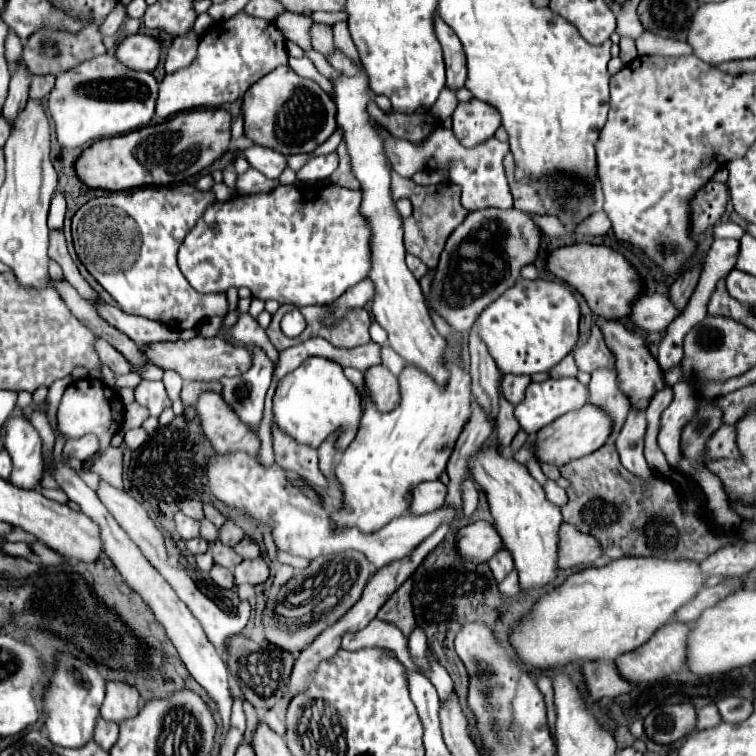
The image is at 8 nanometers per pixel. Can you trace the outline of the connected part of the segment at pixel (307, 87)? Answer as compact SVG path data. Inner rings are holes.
M282 65L256 81L242 97L244 135L262 145L274 149L286 157L298 153L312 153L322 145L336 129L334 101L312 79L302 79L288 65Z

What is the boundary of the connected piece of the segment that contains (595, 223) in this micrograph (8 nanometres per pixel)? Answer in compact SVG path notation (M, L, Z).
M596 211L576 229L576 233L586 235L606 235L608 231L610 231L610 219L604 215L604 211Z

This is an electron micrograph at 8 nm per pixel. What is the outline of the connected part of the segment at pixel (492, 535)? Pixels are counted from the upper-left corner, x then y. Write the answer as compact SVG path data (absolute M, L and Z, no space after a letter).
M474 521L458 531L456 547L466 561L484 563L492 555L496 555L504 547L504 543L496 533L494 525L486 521Z

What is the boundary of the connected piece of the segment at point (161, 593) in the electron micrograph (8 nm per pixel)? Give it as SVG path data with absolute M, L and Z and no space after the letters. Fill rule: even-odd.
M52 461L56 471L54 471L54 479L60 483L60 489L68 495L70 501L76 501L82 509L82 513L86 513L90 519L94 519L100 529L102 529L102 543L104 543L104 551L106 555L112 559L114 567L120 571L120 575L124 577L124 581L144 599L144 603L152 609L154 617L158 623L164 625L168 639L174 643L174 647L178 649L180 659L184 661L186 669L190 671L190 675L208 691L208 695L216 701L218 705L218 713L224 725L222 735L226 735L228 731L228 723L230 723L230 709L232 709L232 695L228 689L228 669L220 657L220 653L216 651L216 647L208 641L206 633L202 631L202 625L198 623L198 619L194 619L194 615L190 613L190 609L178 599L178 595L174 593L174 589L170 587L170 583L158 573L154 571L154 567L148 563L148 559L142 555L142 551L138 551L136 543L126 535L126 531L122 531L122 527L118 527L116 519L106 511L106 507L102 507L102 501L98 499L98 495L78 477L78 473L74 469L70 469L64 463L56 463Z

